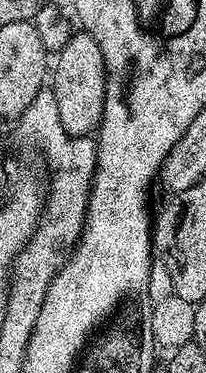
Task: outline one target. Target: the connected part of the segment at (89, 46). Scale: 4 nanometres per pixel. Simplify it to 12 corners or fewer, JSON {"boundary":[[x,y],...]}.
{"boundary":[[73,32],[50,69],[58,119],[72,137],[99,126],[102,51]]}

